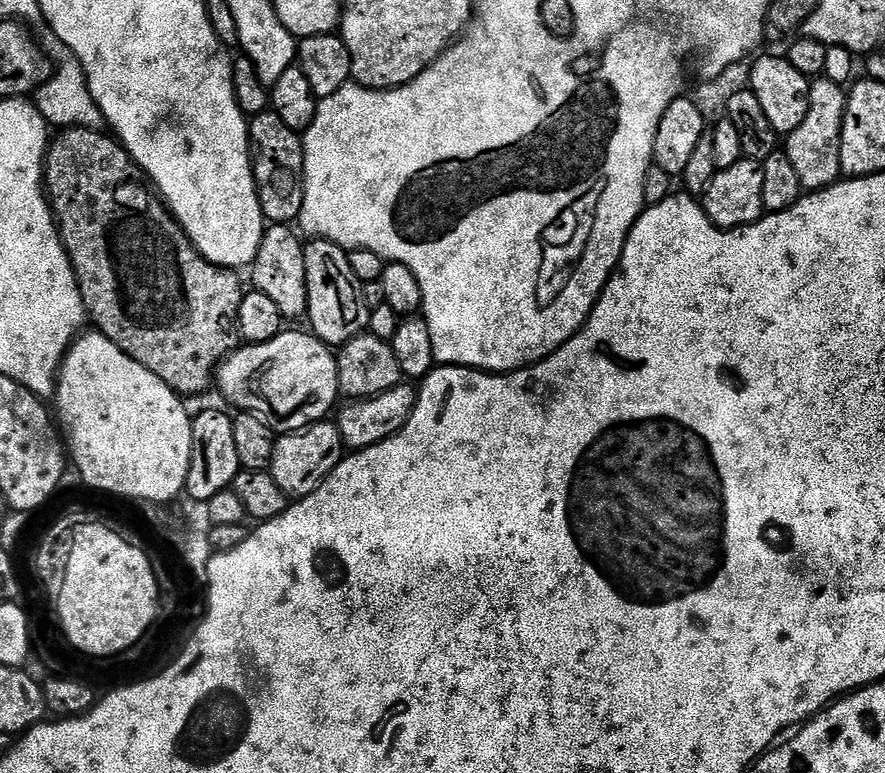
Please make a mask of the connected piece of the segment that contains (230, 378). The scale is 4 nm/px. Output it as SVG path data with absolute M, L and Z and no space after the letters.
M281 331L280 335L275 336L270 342L245 343L237 347L236 351L220 365L214 377L215 387L220 387L221 394L233 404L233 409L260 416L277 434L300 432L304 428L309 428L311 424L321 423L327 417L324 415L332 407L337 407L336 400L341 399L336 352L311 331L288 331Z

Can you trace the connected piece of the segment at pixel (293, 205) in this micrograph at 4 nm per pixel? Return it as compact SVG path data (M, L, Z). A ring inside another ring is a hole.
M271 110L251 117L248 126L248 143L252 153L252 173L256 179L256 193L260 199L260 209L268 224L291 225L299 221L304 201L304 141L301 133L290 130L282 118Z

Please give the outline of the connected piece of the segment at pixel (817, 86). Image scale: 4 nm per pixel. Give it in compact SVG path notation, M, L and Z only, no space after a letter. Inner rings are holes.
M827 78L813 79L811 85L810 110L806 110L806 118L802 118L802 126L798 126L798 130L787 133L786 151L804 189L819 190L829 188L842 176L840 139L842 138L842 122L848 105L848 92L845 85L836 84Z

